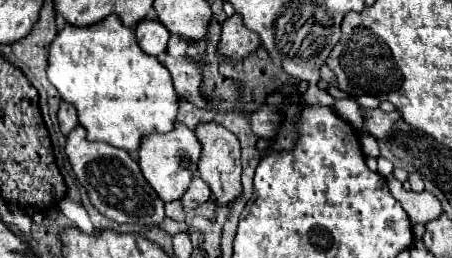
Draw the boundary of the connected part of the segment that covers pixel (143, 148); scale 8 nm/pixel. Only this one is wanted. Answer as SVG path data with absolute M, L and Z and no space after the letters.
M175 121L169 133L145 135L141 139L137 157L139 157L139 167L143 171L143 177L157 191L157 195L163 201L175 201L175 199L181 199L183 191L191 183L191 177L197 169L197 161L201 157L201 143L197 141L195 133L183 121Z

